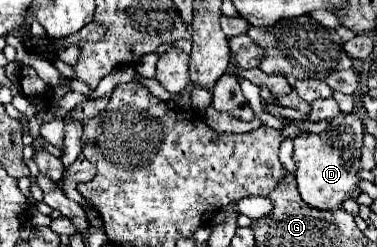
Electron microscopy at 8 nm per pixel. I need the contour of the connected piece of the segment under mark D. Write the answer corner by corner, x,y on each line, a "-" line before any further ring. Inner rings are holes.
337,131
337,135
333,133
319,133
319,135
299,135
295,137
295,151
293,151
293,159
297,163
295,169
295,179
297,179
297,187
299,187
299,195
301,199
309,205
315,207
319,211
337,211
343,207
345,199
353,199
359,195
359,183
361,177
357,175
359,171
359,155
361,155
361,145
351,145
345,143

